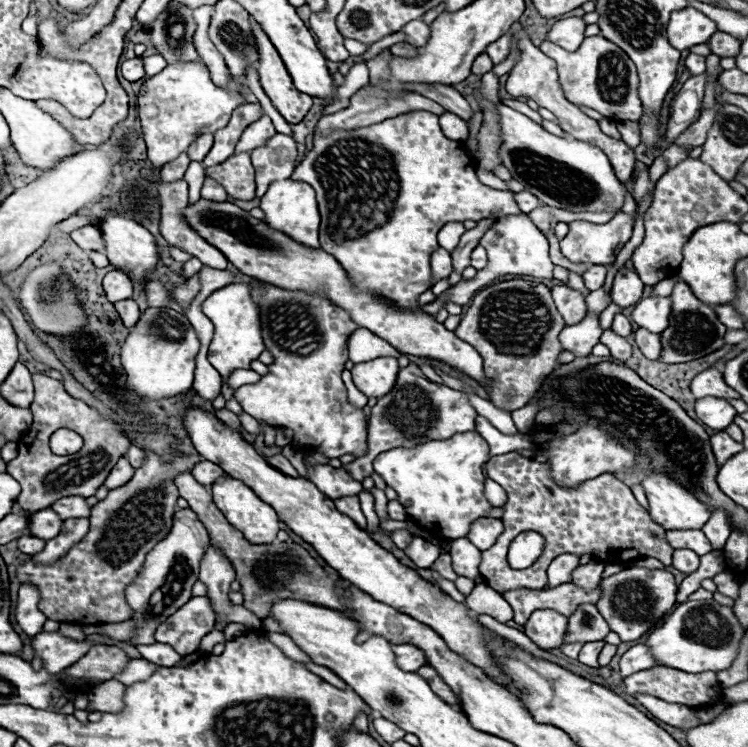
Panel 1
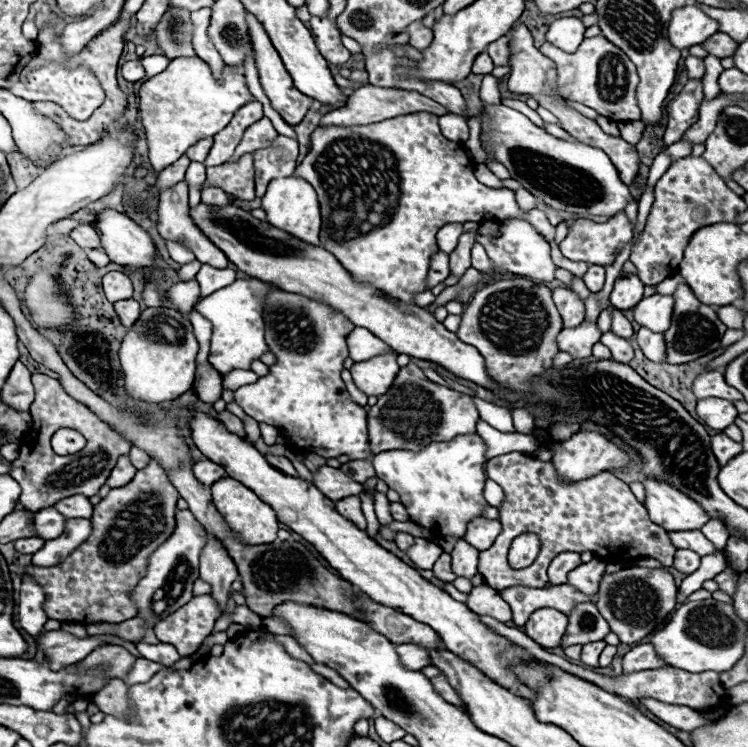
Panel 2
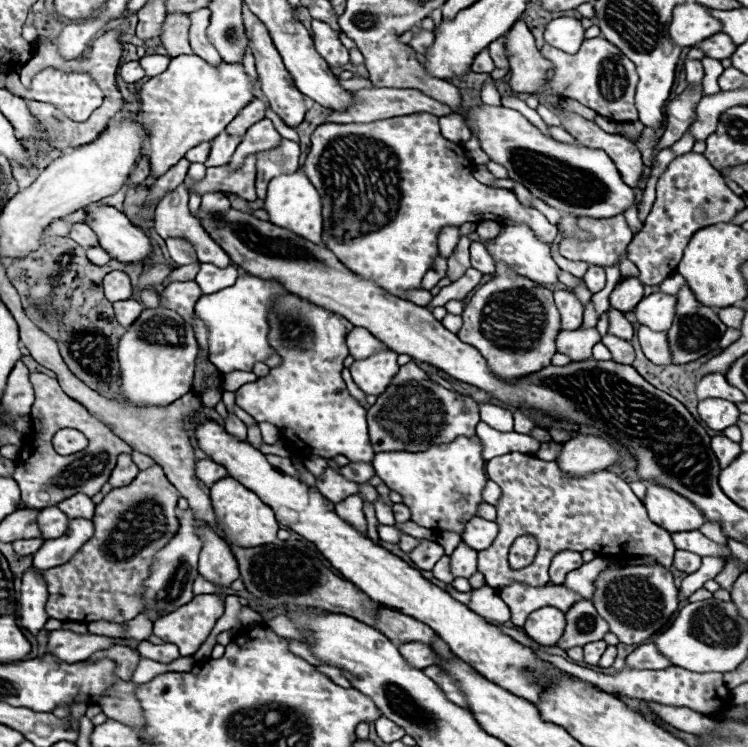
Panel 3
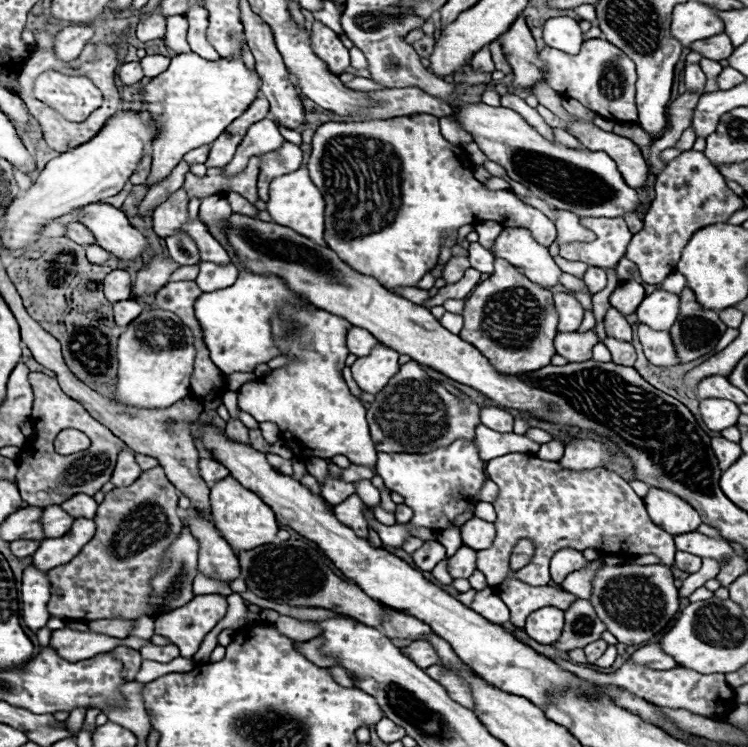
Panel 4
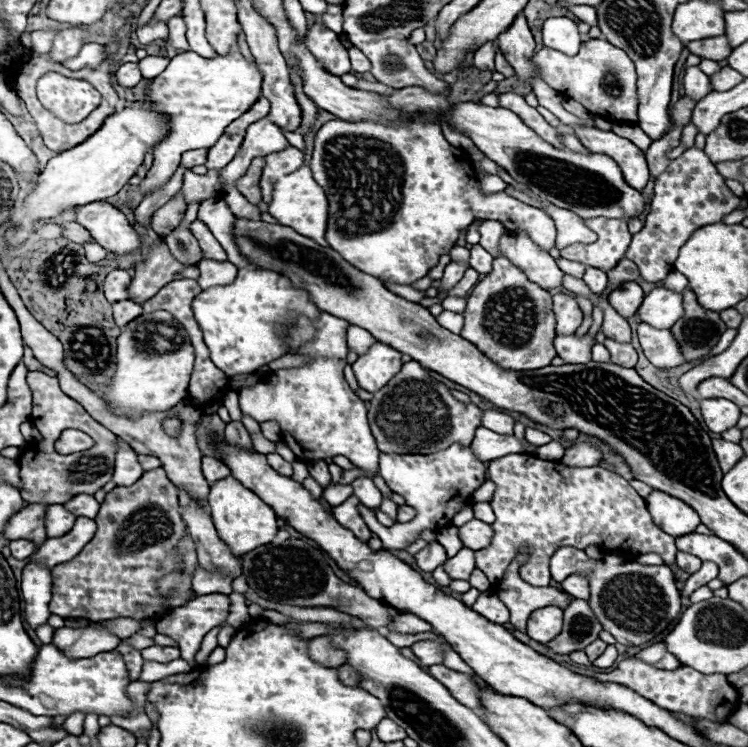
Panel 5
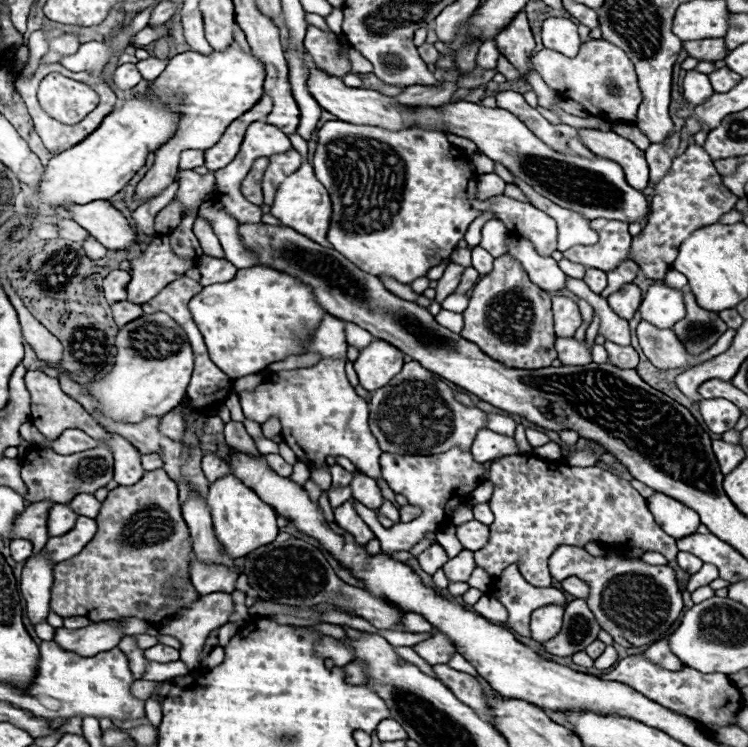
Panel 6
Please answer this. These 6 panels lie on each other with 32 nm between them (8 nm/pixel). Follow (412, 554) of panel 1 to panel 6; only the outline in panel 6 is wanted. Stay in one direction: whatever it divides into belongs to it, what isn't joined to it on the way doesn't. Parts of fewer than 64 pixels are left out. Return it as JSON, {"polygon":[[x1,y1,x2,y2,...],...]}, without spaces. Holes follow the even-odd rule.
{"polygon":[[432,544,428,550,424,550,424,552,418,556,418,562,420,562,420,566,422,566,424,572,434,574,438,568,444,566,444,562,448,562,448,556,446,556,446,552,444,552,442,546]]}

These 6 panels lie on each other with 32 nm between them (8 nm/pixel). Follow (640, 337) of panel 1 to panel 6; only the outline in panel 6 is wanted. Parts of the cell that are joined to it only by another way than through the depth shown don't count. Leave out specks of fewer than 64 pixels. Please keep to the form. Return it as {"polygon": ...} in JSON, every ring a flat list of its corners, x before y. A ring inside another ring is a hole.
{"polygon":[[642,320,638,324,636,332,638,332,638,340,640,340,644,354,660,370,692,368,696,364,702,364,702,362,722,354,732,344,732,330,726,330,712,348,708,348,706,352,702,352,698,356,690,356,688,350,684,348,684,344,676,338,672,328,656,328,650,322]]}

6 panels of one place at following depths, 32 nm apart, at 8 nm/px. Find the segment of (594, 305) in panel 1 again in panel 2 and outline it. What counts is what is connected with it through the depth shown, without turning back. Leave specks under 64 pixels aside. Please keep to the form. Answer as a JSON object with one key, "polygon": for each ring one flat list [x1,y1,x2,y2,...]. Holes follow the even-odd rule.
{"polygon":[[590,294,590,298,586,300,586,322,596,322,600,314,598,302,596,302,596,294]]}

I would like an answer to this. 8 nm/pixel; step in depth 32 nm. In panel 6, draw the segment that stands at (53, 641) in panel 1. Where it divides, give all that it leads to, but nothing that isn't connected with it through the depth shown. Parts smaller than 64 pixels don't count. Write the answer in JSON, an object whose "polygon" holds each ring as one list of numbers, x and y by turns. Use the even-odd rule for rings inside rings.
{"polygon":[[100,620,100,622,90,622,82,630,66,630,66,628,56,628,54,640,70,652,76,652,80,656,92,656,104,650,116,648,118,642,122,640,122,626,120,620]]}

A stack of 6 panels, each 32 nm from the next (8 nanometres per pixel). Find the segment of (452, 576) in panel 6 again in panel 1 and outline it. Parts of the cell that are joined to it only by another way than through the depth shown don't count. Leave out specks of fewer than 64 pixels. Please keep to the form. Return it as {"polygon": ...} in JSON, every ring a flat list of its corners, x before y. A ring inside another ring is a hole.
{"polygon":[[458,538,452,542,450,556,452,556,452,568,458,576,466,576,466,578,480,576,480,572,478,572,480,550,476,546,472,546,466,538]]}

